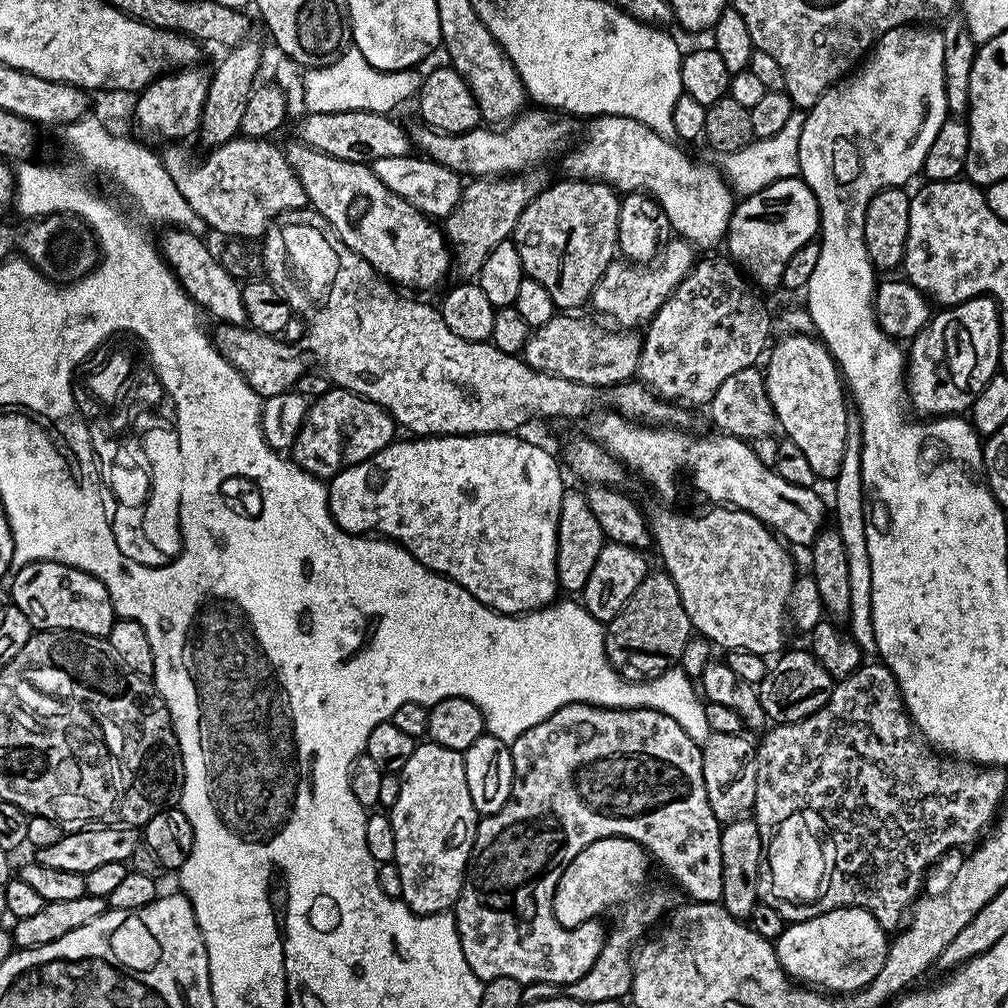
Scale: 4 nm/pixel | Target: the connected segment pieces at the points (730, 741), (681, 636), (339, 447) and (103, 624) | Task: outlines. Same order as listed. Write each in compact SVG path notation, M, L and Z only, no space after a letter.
M713 732L702 744L702 778L706 782L706 798L710 802L710 810L714 810L714 818L721 825L745 819L756 807L757 745L751 744L746 737L744 734Z
M652 570L642 586L634 590L623 610L613 620L607 621L604 645L608 660L617 672L632 678L651 678L679 665L682 652L693 636L694 629L686 614L686 606L682 606L682 598L678 598L678 586L674 586L667 572Z
M345 388L329 389L311 401L302 430L290 449L291 459L317 478L331 478L344 468L366 462L398 436L396 421L382 406Z
M35 560L16 568L11 580L11 603L22 610L26 618L30 618L33 629L81 632L107 638L118 619L106 586L80 568L72 568L69 564L59 564L53 560Z

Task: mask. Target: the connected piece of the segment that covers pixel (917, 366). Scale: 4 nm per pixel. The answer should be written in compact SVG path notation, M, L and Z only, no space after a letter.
M976 296L973 300L945 307L912 337L910 347L906 352L906 396L911 407L913 404L924 418L967 413L977 394L1000 368L1000 309L990 296Z

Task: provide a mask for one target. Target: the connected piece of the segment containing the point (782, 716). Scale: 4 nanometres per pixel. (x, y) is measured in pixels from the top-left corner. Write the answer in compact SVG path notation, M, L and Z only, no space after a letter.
M811 651L787 652L775 661L776 665L773 663L769 667L764 680L758 686L762 710L773 725L793 724L822 710L834 687L832 676L826 674L826 670L822 670L820 663L812 657Z

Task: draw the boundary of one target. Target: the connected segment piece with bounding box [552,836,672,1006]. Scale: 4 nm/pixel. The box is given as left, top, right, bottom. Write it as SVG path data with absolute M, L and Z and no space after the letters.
M611 836L602 838L598 842L590 842L590 846L586 846L586 850L582 850L578 854L578 858L574 858L574 862L570 862L570 866L566 866L566 870L554 890L554 902L552 903L554 918L558 918L558 922L564 928L579 928L587 925L592 922L588 920L610 911L611 908L620 908L620 913L617 914L612 929L604 936L604 945L594 966L590 966L590 970L586 970L586 974L582 974L582 978L578 978L578 982L563 985L563 995L582 1002L585 1006L591 1006L594 1002L624 1000L631 993L634 949L641 943L642 937L645 935L645 933L643 934L644 928L650 927L660 915L663 917L665 915L664 907L672 900L671 894L663 892L660 888L654 889L653 892L644 892L644 887L648 884L648 864L650 865L648 851L638 842L627 840L624 836Z

